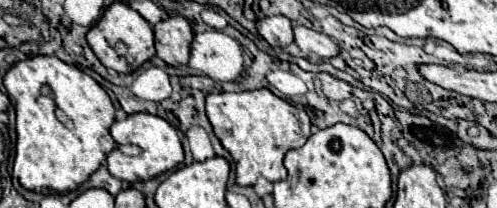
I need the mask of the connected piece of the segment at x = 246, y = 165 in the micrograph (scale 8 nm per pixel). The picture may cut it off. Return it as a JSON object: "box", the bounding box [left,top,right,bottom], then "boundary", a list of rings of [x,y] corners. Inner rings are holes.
{"box":[205,89,311,185],"boundary":[[[255,89],[255,91],[241,91],[241,93],[211,93],[205,105],[207,117],[213,125],[213,133],[221,141],[221,145],[231,153],[235,161],[237,185],[255,185],[259,177],[267,181],[283,181],[287,177],[287,169],[283,167],[283,157],[289,149],[297,149],[305,145],[311,135],[311,119],[301,105],[291,105],[289,101],[277,97],[269,89]]]}

